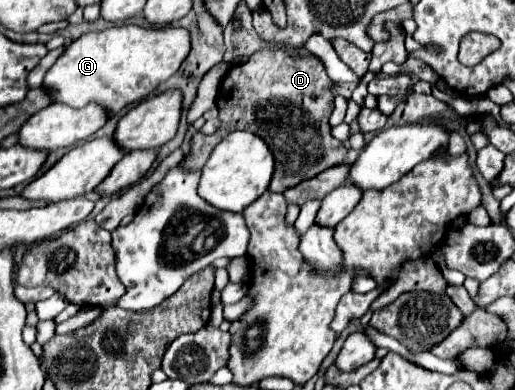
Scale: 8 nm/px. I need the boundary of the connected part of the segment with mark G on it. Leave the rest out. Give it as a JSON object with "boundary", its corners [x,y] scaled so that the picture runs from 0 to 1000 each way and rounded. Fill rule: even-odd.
{"boundary":[[[235,62],[196,82],[169,82],[138,108],[91,185],[87,226],[99,231],[107,262],[126,262],[142,277],[188,262],[219,297],[235,277],[278,256],[313,210],[328,205],[367,133],[371,92],[363,72],[274,72],[262,62]]]}

